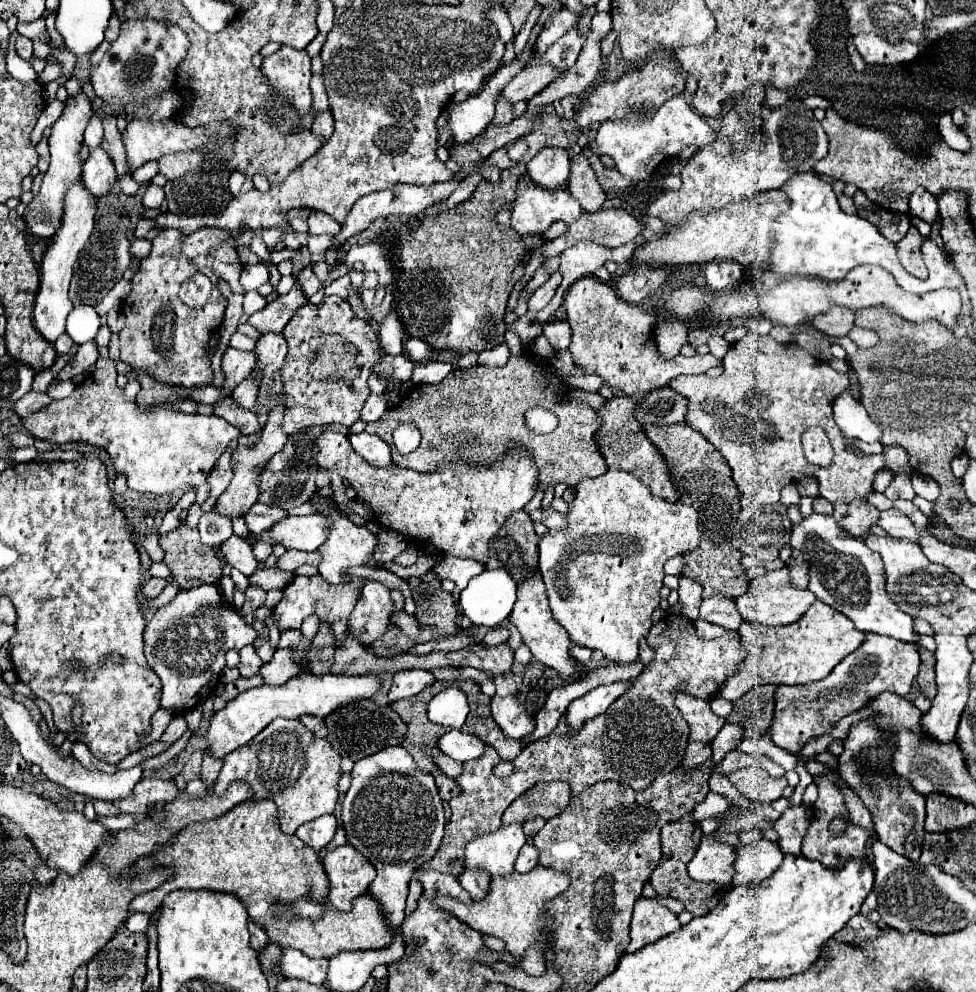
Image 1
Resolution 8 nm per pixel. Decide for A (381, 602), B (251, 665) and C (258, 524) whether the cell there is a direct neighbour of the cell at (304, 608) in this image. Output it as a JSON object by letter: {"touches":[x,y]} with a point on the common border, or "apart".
{"A":{"touches":[360,595]},"B":"apart","C":"apart"}

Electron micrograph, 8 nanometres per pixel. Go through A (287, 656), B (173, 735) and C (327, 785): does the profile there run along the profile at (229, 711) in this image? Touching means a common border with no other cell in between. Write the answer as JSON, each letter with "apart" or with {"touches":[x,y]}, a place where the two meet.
{"A":{"touches":[285,682]},"B":"apart","C":{"touches":[260,731]}}

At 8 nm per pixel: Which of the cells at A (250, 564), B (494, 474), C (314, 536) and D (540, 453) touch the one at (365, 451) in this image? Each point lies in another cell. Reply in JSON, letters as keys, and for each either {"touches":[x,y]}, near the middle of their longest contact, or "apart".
{"A":"apart","B":{"touches":[364,457]},"C":"apart","D":{"touches":[383,441]}}

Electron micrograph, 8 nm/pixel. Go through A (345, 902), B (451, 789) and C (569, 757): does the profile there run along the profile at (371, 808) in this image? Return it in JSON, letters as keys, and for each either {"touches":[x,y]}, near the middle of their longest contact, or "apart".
{"A":{"touches":[367,859]},"B":{"touches":[435,785]},"C":{"touches":[437,848]}}

